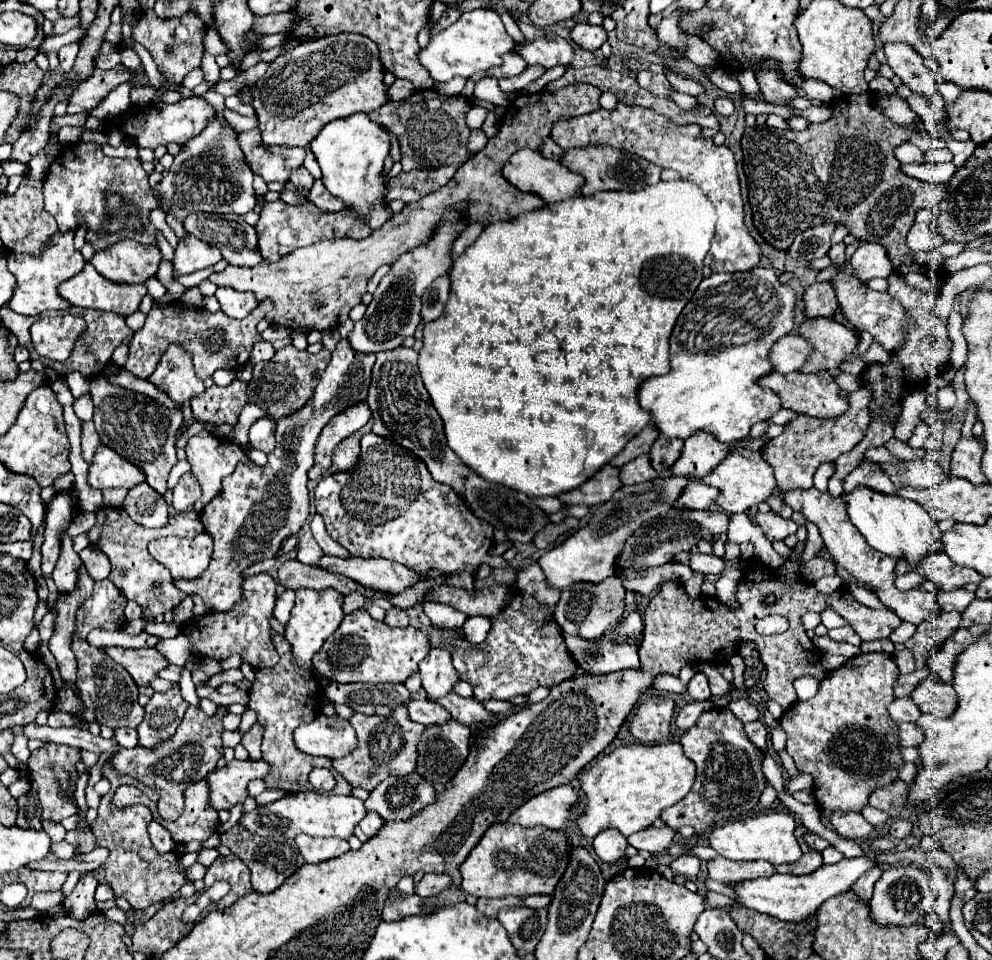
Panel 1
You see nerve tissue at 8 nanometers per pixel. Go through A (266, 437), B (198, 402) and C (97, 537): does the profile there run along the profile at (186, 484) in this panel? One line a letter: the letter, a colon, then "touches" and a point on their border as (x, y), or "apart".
A: apart
B: apart
C: touches (186, 510)

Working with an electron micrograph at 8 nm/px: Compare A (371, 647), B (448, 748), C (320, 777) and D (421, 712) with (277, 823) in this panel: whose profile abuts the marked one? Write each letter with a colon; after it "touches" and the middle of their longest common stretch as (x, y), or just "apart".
A: apart
B: apart
C: touches (320, 791)
D: apart

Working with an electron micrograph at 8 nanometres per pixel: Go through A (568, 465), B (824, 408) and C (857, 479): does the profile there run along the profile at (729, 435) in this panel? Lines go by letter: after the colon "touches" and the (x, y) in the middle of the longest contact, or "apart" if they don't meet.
A: touches (668, 356)
B: touches (769, 388)
C: apart

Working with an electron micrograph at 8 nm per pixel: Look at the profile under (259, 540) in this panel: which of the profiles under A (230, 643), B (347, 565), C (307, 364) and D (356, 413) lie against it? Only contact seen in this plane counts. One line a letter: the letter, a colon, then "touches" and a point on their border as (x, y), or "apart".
A: touches (234, 604)
B: apart
C: touches (313, 391)
D: touches (322, 430)

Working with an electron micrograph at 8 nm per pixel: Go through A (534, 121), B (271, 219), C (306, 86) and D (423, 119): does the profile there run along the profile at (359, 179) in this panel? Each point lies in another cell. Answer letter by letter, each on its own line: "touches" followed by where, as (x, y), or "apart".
A: touches (383, 223)
B: touches (358, 218)
C: touches (335, 119)
D: touches (374, 121)

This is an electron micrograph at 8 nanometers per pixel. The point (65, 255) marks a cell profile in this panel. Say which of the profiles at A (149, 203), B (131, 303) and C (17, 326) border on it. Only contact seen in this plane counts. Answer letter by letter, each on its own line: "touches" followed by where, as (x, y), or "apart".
A: touches (66, 233)
B: touches (65, 281)
C: touches (20, 313)

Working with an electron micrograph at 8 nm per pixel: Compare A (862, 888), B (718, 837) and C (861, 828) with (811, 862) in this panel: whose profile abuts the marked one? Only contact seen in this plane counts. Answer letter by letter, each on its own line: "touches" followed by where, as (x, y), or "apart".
A: apart
B: touches (790, 862)
C: apart

